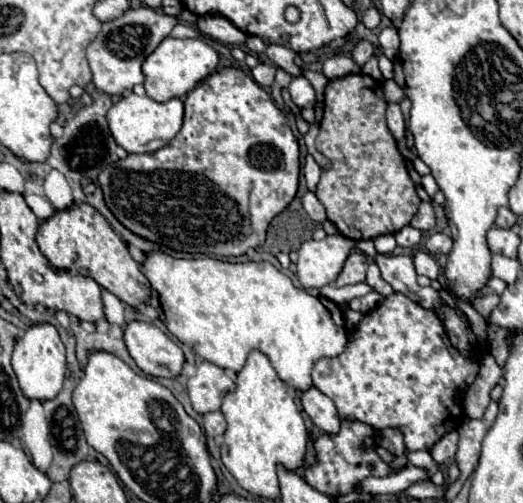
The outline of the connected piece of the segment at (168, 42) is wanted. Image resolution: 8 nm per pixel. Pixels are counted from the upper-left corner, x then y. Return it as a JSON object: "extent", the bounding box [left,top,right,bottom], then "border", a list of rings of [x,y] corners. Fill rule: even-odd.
{"extent":[142,37,218,101],"border":[[[166,37],[144,61],[142,73],[146,77],[146,95],[154,101],[170,101],[174,97],[184,97],[196,87],[198,81],[206,79],[218,63],[216,51],[202,39],[172,39]]]}

